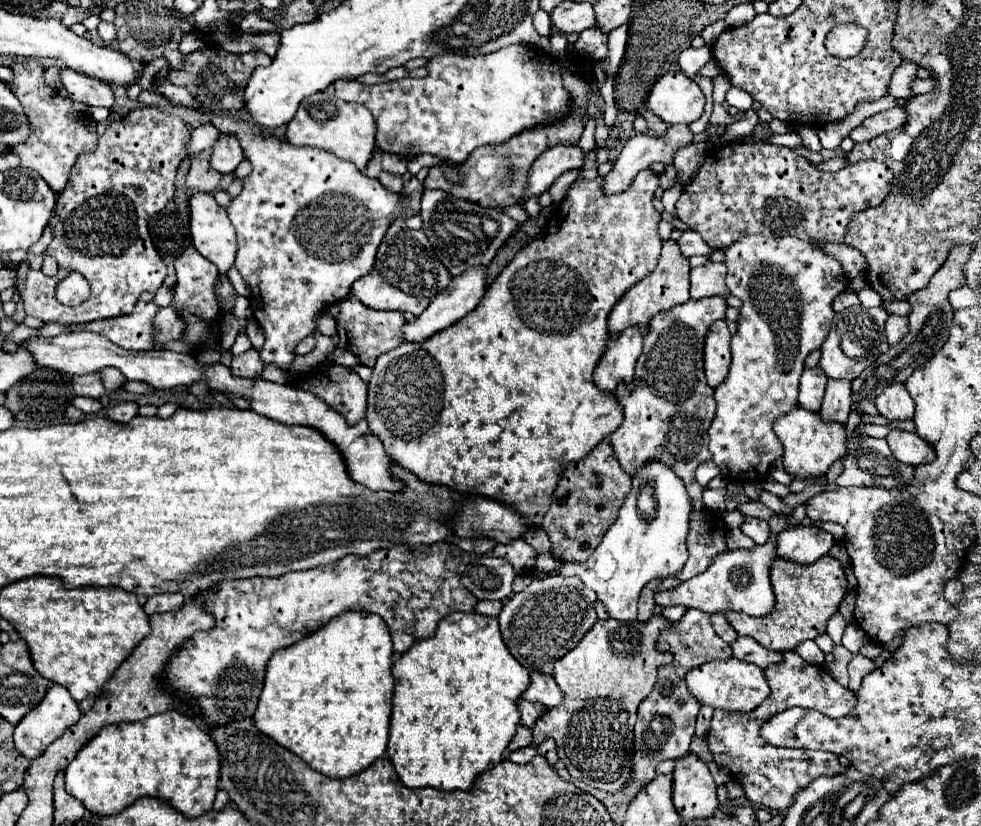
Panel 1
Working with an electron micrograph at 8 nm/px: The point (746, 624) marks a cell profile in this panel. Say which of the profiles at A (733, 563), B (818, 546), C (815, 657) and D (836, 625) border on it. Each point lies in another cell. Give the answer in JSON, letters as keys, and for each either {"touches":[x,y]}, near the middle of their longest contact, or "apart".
{"A":{"touches":[773,593]},"B":{"touches":[800,563]},"C":{"touches":[803,641]},"D":{"touches":[828,621]}}

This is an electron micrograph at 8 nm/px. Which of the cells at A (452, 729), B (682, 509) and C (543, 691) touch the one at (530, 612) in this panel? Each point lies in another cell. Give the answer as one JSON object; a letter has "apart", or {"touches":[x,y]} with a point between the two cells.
{"A":{"touches":[508,649]},"B":{"touches":[583,583]},"C":{"touches":[542,672]}}

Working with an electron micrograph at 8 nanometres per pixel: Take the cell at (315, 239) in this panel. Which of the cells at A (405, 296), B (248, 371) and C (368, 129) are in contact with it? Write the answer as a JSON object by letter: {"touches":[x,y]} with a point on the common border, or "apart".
{"A":{"touches":[374,260]},"B":{"touches":[260,359]},"C":{"touches":[328,152]}}

